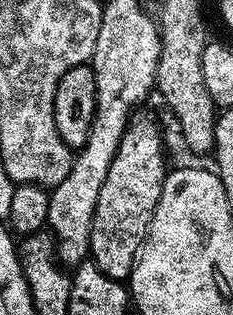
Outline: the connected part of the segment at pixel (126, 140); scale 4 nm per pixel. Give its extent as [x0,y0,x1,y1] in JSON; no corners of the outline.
[91,113,167,281]

